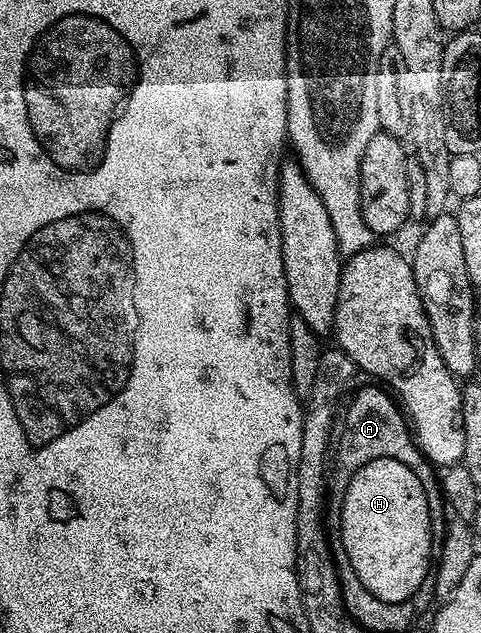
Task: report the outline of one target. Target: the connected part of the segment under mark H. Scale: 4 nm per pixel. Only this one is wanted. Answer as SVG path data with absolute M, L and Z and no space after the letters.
M376 459L367 461L351 477L347 485L347 493L341 502L341 540L343 549L347 549L347 558L351 561L351 569L355 569L355 577L367 585L367 589L380 601L407 602L423 585L423 577L430 574L431 556L435 551L435 528L429 516L427 493L423 493L423 485L419 485L419 477L403 465L403 461L394 459Z

